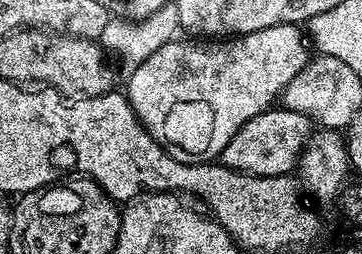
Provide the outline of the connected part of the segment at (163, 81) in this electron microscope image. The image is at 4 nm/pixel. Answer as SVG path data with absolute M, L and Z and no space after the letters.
M298 25L264 27L264 31L252 31L229 39L175 39L169 41L156 55L148 55L144 63L129 70L130 82L124 92L132 111L140 123L156 139L172 159L189 165L201 165L221 158L224 147L256 115L271 108L281 98L292 79L299 75L312 57L312 49Z

